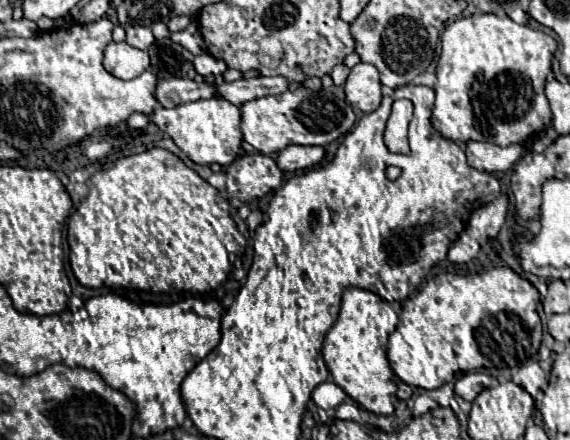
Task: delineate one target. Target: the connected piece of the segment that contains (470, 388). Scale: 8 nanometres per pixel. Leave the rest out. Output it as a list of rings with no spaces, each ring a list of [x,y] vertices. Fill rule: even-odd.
[[[467,372],[462,375],[456,382],[456,394],[462,396],[464,400],[474,400],[484,388],[492,386],[490,376],[483,372]]]

